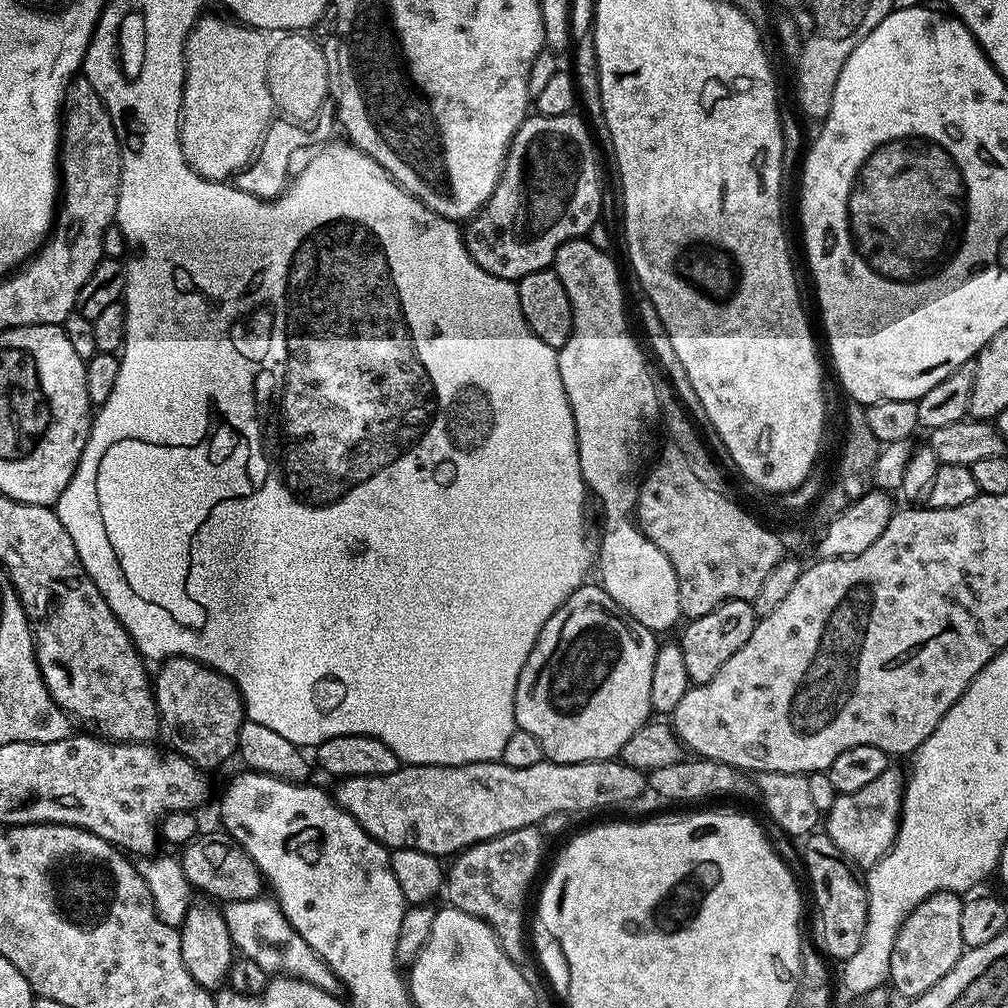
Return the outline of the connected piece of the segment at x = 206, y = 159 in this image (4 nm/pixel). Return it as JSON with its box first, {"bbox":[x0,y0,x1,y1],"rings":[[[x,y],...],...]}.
{"bbox":[180,14,274,182],"rings":[[[205,14],[197,20],[184,43],[184,107],[180,110],[180,145],[186,162],[201,178],[224,182],[252,163],[264,133],[274,120],[274,105],[267,82],[270,40],[261,29],[250,28],[224,14],[211,15]]]}

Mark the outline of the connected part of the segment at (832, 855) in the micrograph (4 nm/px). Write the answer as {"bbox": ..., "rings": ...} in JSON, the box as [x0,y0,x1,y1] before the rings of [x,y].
{"bbox":[803,834,868,961],"rings":[[[827,834],[809,835],[803,844],[804,868],[808,871],[809,882],[812,883],[816,912],[820,915],[819,943],[822,948],[824,943],[823,951],[833,961],[849,960],[854,954],[858,954],[858,946],[862,946],[862,934],[866,930],[868,889],[865,881],[852,861],[842,854],[842,850],[838,850],[838,846],[834,846],[834,842],[830,842]]]}

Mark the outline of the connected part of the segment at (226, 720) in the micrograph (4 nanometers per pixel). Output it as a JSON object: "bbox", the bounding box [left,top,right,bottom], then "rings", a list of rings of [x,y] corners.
{"bbox":[154,656,246,770],"rings":[[[174,656],[170,660],[163,661],[159,665],[160,673],[154,676],[154,695],[156,698],[156,711],[159,712],[161,721],[172,727],[173,738],[171,747],[187,760],[197,764],[199,768],[211,770],[219,764],[224,764],[228,759],[236,756],[238,746],[238,730],[244,725],[246,713],[244,702],[240,698],[240,692],[236,689],[236,683],[200,664],[197,660],[191,660],[185,656]]]}

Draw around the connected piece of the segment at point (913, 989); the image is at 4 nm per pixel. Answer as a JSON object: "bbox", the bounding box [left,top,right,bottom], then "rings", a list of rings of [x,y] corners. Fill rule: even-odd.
{"bbox":[888,892,966,998],"rings":[[[935,892],[904,919],[890,950],[888,984],[895,995],[897,992],[903,998],[911,998],[926,994],[934,982],[942,982],[954,970],[958,958],[966,951],[962,942],[963,905],[964,900],[957,893]]]}

